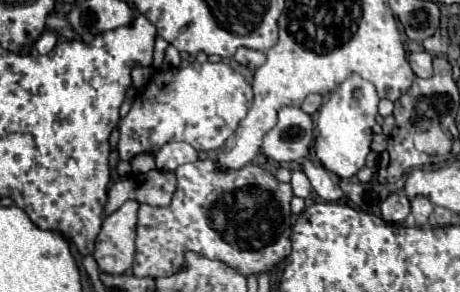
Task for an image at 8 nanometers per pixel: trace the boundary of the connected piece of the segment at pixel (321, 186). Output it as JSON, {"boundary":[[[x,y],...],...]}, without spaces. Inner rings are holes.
{"boundary":[[[303,160],[303,162],[301,162],[301,172],[309,178],[313,190],[315,190],[323,200],[327,200],[327,202],[339,202],[339,200],[345,198],[345,194],[343,194],[343,190],[339,188],[337,180],[331,178],[323,166],[319,166],[319,164],[311,162],[311,160]]]}

